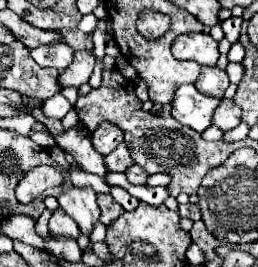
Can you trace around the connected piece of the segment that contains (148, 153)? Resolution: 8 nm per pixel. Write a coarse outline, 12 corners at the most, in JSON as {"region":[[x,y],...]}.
{"region":[[117,67],[75,103],[81,123],[119,125],[147,173],[195,195],[241,143],[203,141],[173,117],[145,113]]}

